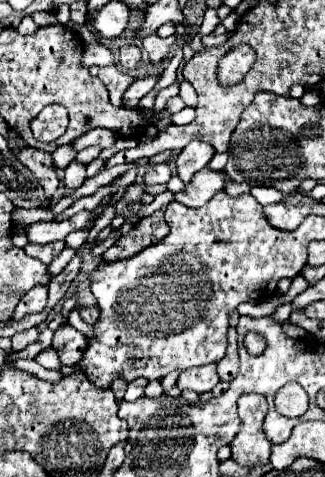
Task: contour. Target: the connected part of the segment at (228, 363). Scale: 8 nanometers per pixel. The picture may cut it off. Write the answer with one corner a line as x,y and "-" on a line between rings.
229,328
229,346
227,346
227,352
223,356
223,360
215,362
215,368
217,368
217,374
221,378
221,382
231,382
237,372
239,372
239,356
237,356
237,332
235,328

